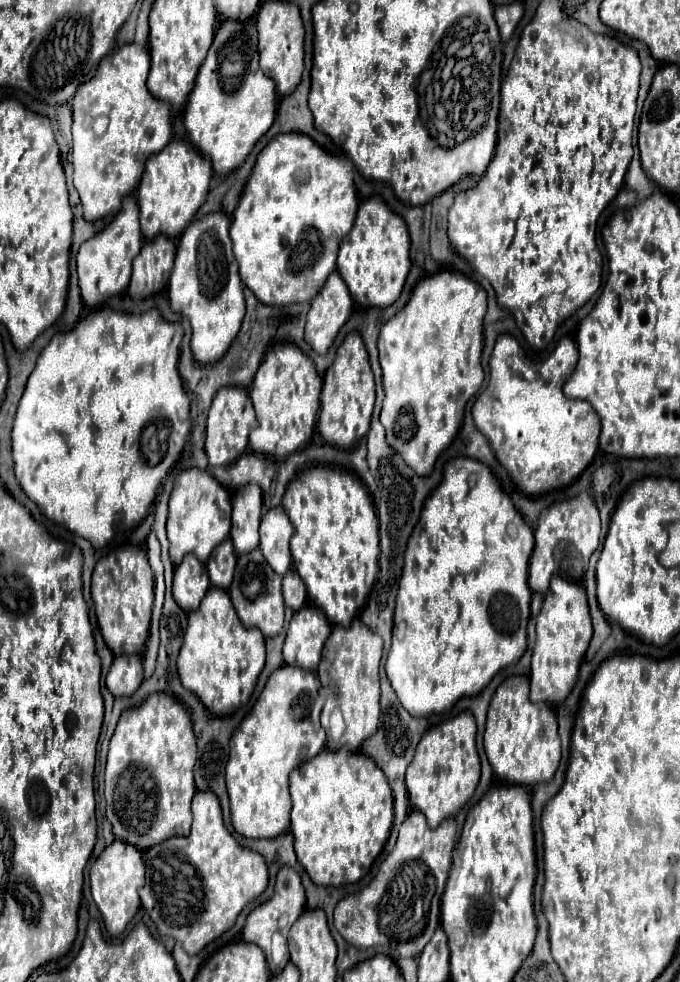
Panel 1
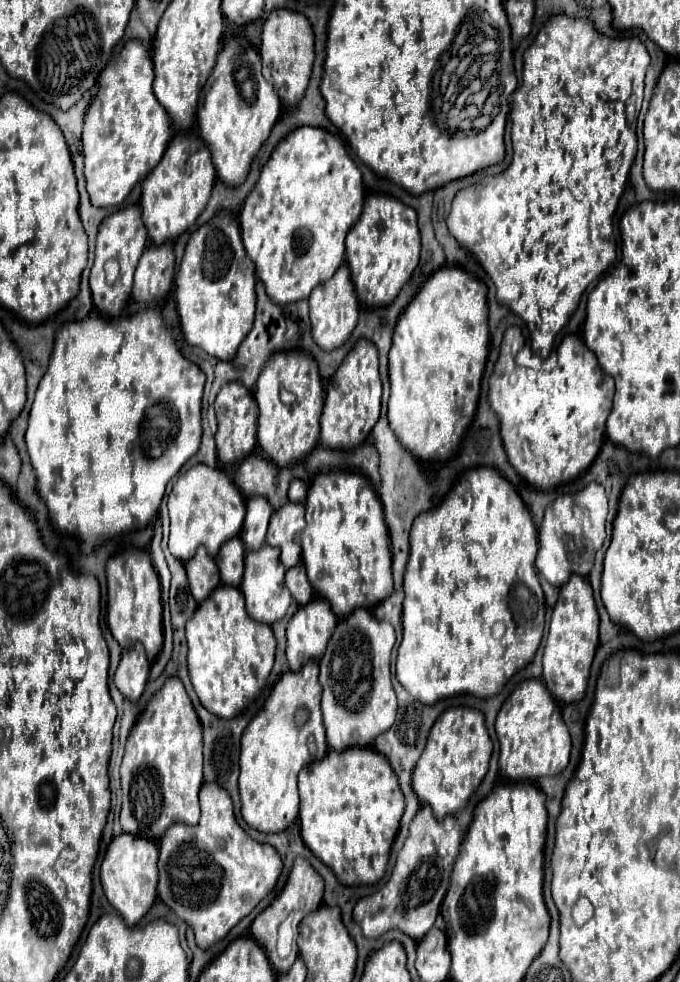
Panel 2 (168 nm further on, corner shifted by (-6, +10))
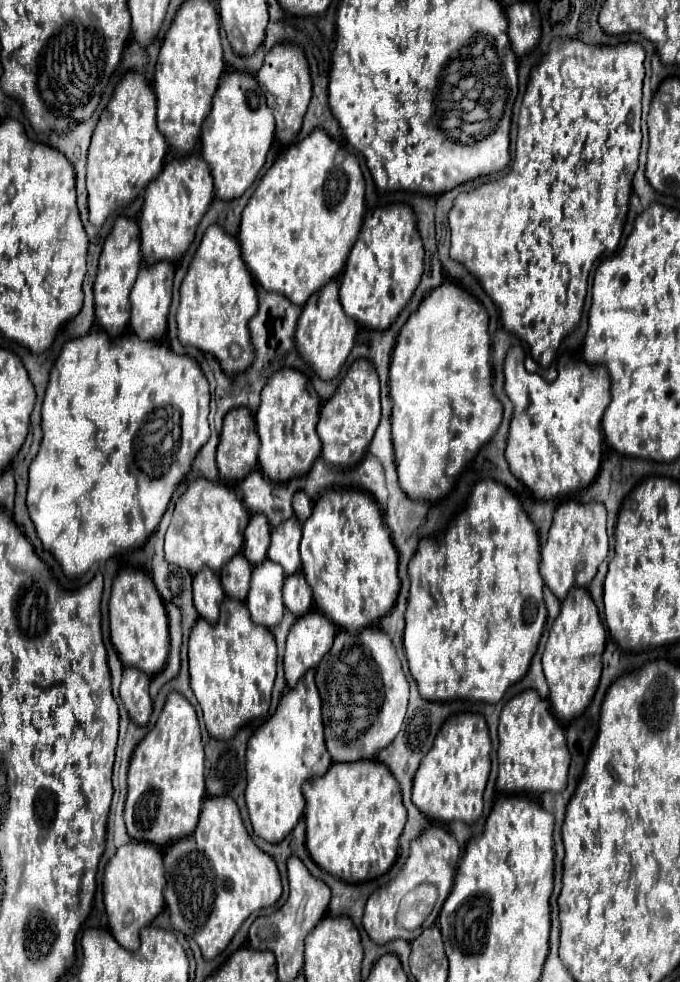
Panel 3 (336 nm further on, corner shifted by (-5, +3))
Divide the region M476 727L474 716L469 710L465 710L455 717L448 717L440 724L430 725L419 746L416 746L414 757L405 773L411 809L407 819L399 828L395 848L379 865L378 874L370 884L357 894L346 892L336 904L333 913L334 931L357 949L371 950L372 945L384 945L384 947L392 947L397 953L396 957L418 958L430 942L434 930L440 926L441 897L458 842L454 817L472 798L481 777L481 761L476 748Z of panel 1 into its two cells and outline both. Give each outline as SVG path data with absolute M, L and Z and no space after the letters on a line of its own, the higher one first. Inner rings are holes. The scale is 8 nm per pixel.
M469 710L459 713L455 717L448 717L440 724L430 725L429 730L424 734L412 761L405 773L406 787L408 787L408 800L411 809L424 813L428 826L435 828L447 817L455 817L460 809L472 798L472 794L480 781L480 757L476 748L477 724Z
M410 809L397 834L395 848L383 863L379 865L378 874L360 893L346 892L334 910L334 931L337 931L347 943L359 950L371 950L372 945L392 947L396 957L418 958L424 947L430 942L432 934L440 926L441 897L446 887L448 874L452 865L453 852L457 846L458 835L453 817L443 819L438 827L428 826L424 813Z

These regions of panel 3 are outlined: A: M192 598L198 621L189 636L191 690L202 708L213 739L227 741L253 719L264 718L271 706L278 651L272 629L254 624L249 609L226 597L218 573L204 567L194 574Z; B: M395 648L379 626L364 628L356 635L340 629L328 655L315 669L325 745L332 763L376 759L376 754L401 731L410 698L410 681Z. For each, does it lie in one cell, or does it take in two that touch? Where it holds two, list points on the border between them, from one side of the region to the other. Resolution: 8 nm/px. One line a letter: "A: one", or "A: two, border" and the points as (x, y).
A: two, border (226, 597), (220, 604), (219, 617), (214, 624), (199, 618)
B: one

